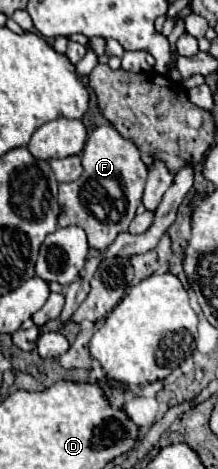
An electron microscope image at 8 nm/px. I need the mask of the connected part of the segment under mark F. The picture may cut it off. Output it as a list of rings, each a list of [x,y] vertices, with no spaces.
[[[101,126],[89,136],[81,154],[83,174],[75,182],[59,184],[59,226],[79,226],[85,230],[89,246],[105,250],[121,232],[127,232],[135,210],[141,204],[147,166],[133,142],[125,140],[113,126]]]

